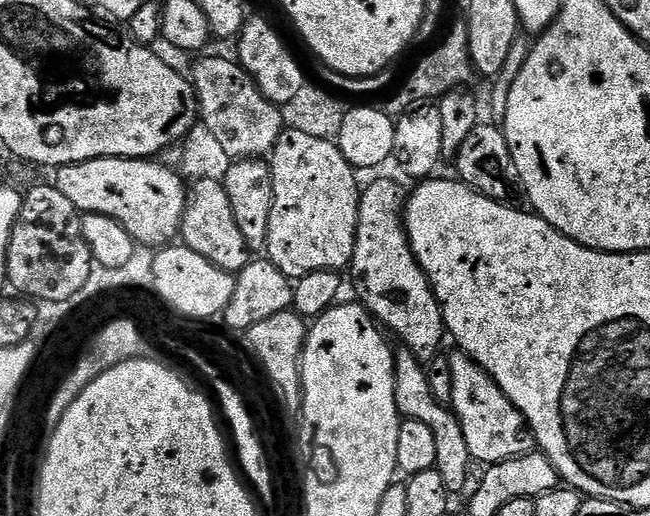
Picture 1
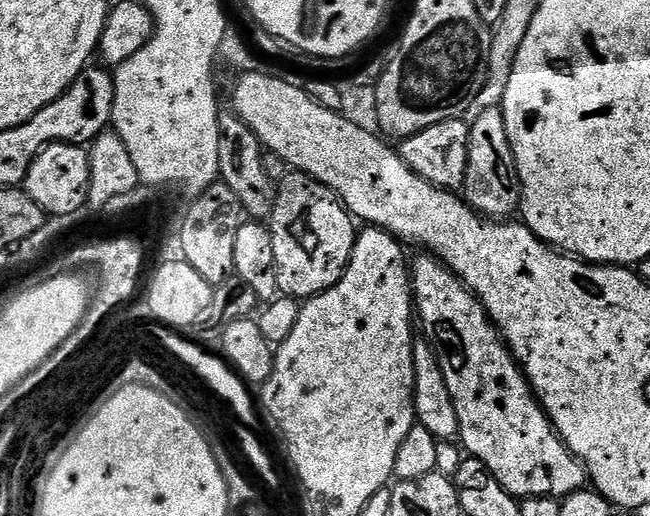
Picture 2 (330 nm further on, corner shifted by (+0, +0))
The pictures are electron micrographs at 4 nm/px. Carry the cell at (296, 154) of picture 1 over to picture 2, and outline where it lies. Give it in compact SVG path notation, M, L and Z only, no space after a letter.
M289 171L276 188L276 201L272 207L270 227L274 242L274 262L276 281L281 293L301 302L319 296L327 288L332 288L342 278L356 245L358 228L347 208L340 203L335 192L325 184L320 184L307 172Z

